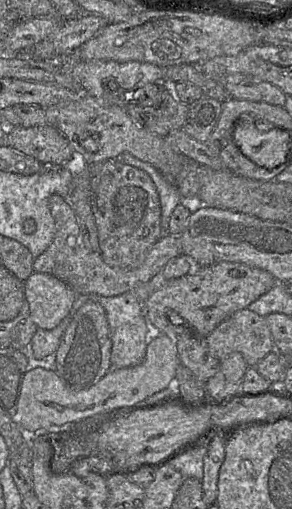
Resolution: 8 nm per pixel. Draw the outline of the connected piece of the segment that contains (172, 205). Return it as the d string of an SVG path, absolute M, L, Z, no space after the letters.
M128 152L122 153L117 160L131 165L147 173L156 185L161 206L161 226L164 233L168 233L170 217L182 201L177 188L154 166L144 162Z

